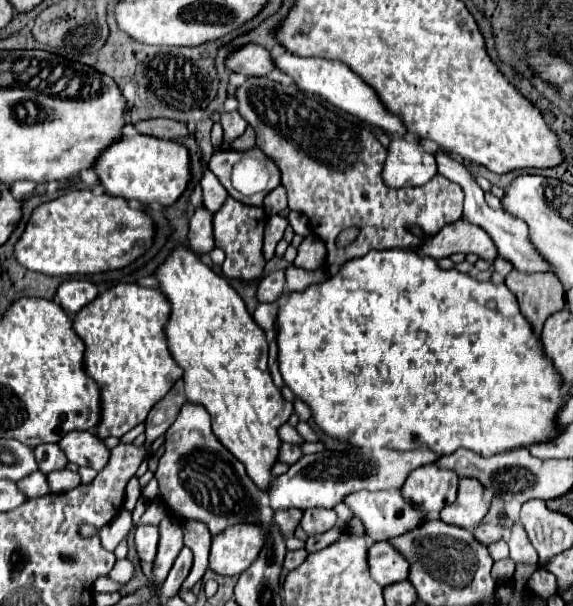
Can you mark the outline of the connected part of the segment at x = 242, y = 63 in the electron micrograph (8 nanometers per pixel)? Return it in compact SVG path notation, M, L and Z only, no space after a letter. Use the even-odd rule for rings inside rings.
M246 45L240 51L232 53L226 61L228 69L242 73L246 77L264 77L274 69L274 59L270 51L260 45Z

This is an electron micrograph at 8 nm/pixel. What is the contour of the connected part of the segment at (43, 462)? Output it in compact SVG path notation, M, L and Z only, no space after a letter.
M38 445L34 449L34 453L36 453L36 461L38 461L42 473L64 469L68 463L66 455L60 451L58 445Z

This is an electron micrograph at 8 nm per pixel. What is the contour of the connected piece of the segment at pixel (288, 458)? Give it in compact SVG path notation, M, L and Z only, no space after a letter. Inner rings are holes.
M282 443L282 447L280 447L280 461L292 465L292 463L296 463L300 457L302 457L302 449L300 449L298 445Z

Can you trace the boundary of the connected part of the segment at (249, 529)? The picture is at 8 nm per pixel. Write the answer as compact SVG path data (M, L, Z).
M232 525L212 539L210 569L222 577L232 577L248 569L264 545L264 531L256 525Z

